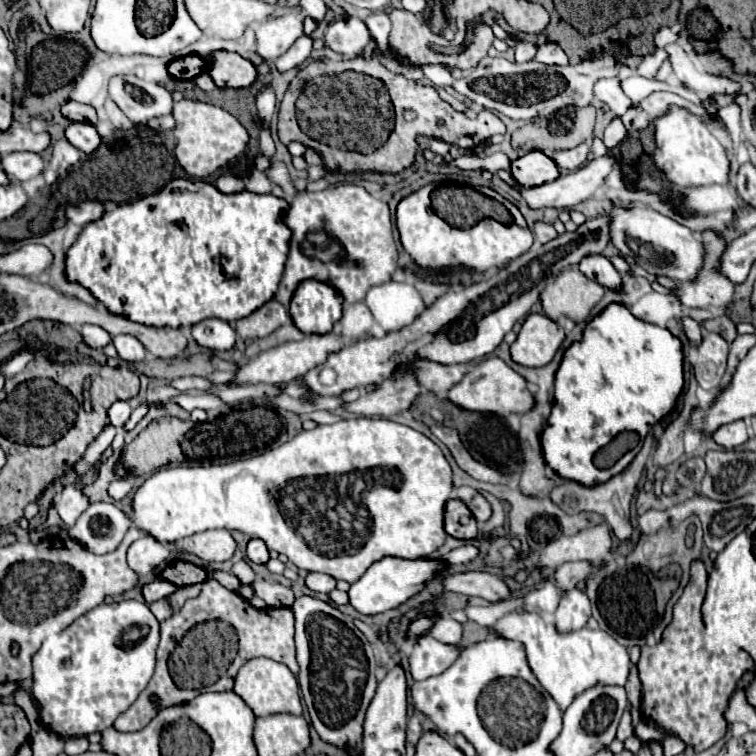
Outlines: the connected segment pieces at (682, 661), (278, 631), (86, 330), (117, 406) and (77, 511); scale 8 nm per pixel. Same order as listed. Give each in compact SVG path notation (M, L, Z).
M702 562L692 564L692 582L686 586L684 594L674 606L674 620L666 628L666 634L662 636L662 642L654 648L642 650L638 660L638 672L642 680L642 712L644 718L656 722L660 728L674 732L680 740L684 740L688 746L694 746L696 752L702 752L724 738L726 734L726 720L724 710L728 706L728 698L734 694L736 682L742 678L744 672L748 672L754 666L754 660L744 650L734 650L732 654L720 656L710 652L704 646L704 620L702 620L702 602L706 596L706 568Z
M210 578L202 586L202 594L198 598L188 600L182 610L160 622L160 644L154 676L140 692L136 702L116 718L114 728L120 732L144 728L146 722L154 718L154 706L150 702L152 694L156 694L164 706L172 706L188 702L200 692L232 690L238 668L256 656L282 662L298 676L294 612L290 608L258 610L238 592L230 592L220 582Z
M84 324L82 336L84 336L84 342L90 348L104 348L104 346L112 344L112 336L106 330L102 330L100 326L94 326L94 324Z
M122 400L114 402L114 404L110 406L110 410L108 410L110 424L116 426L116 428L120 428L120 426L130 418L130 412L132 412L132 408L130 408L128 402L122 402Z
M66 486L58 496L56 496L56 510L62 520L62 528L72 528L80 514L90 506L88 498L82 494L82 490L74 486Z

